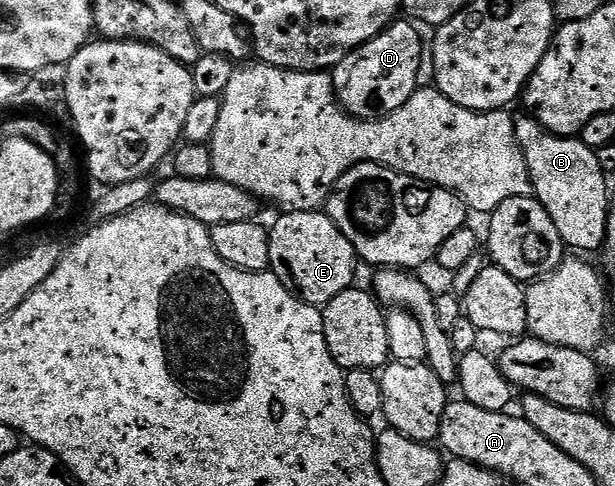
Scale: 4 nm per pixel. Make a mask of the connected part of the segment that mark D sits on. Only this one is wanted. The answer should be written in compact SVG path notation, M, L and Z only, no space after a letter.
M393 21L378 36L374 36L366 44L357 46L341 60L331 71L332 83L336 89L336 100L343 106L347 114L354 118L370 119L385 118L387 114L393 114L418 88L416 77L420 74L420 61L426 58L426 42L420 39L420 34L411 26L413 23Z

